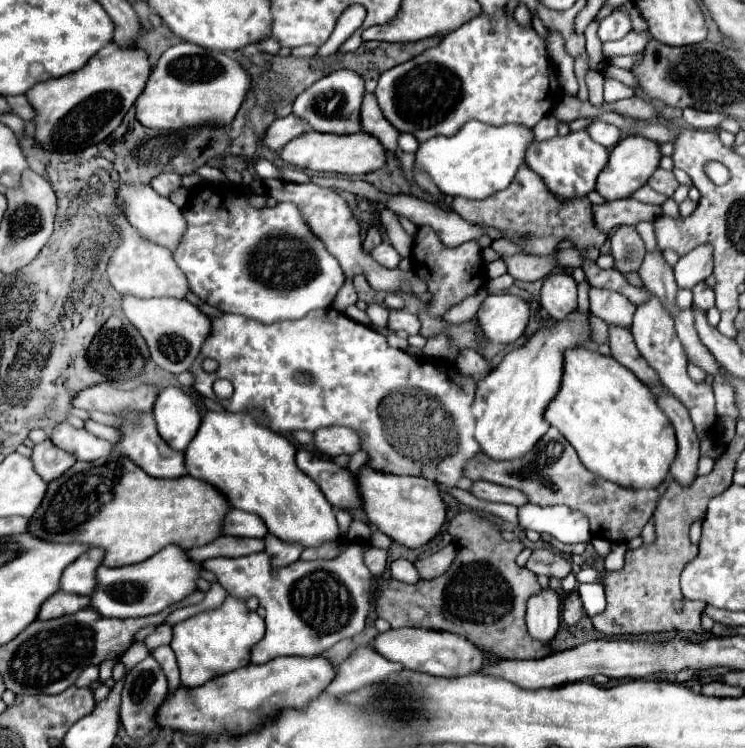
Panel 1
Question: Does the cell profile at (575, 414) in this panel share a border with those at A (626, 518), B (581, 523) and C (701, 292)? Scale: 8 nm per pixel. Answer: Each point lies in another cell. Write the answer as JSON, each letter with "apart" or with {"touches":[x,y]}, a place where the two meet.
{"A":{"touches":[593,471]},"B":"apart","C":"apart"}

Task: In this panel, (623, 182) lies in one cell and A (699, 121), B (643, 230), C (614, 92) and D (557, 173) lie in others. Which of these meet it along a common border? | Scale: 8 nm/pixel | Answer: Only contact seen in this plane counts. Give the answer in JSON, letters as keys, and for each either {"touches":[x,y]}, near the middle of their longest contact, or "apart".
{"A":"apart","B":"apart","C":"apart","D":{"touches":[602,169]}}

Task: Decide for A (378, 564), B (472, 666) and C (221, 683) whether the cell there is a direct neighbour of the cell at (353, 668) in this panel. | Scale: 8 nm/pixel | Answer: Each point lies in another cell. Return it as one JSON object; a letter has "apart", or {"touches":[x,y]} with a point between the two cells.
{"A":"apart","B":{"touches":[386,657]},"C":{"touches":[333,679]}}

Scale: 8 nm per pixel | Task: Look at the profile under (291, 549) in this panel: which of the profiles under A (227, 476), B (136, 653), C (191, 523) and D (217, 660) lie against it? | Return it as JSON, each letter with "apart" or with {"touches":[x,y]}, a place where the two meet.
{"A":{"touches":[287,541]},"B":"apart","C":"apart","D":"apart"}

